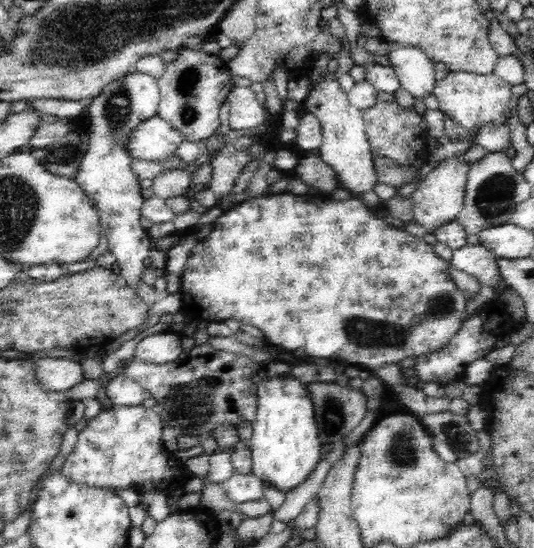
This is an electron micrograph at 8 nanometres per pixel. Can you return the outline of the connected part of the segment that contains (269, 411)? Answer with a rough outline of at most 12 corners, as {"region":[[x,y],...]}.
{"region":[[262,379],[252,473],[286,494],[323,444],[306,383]]}

